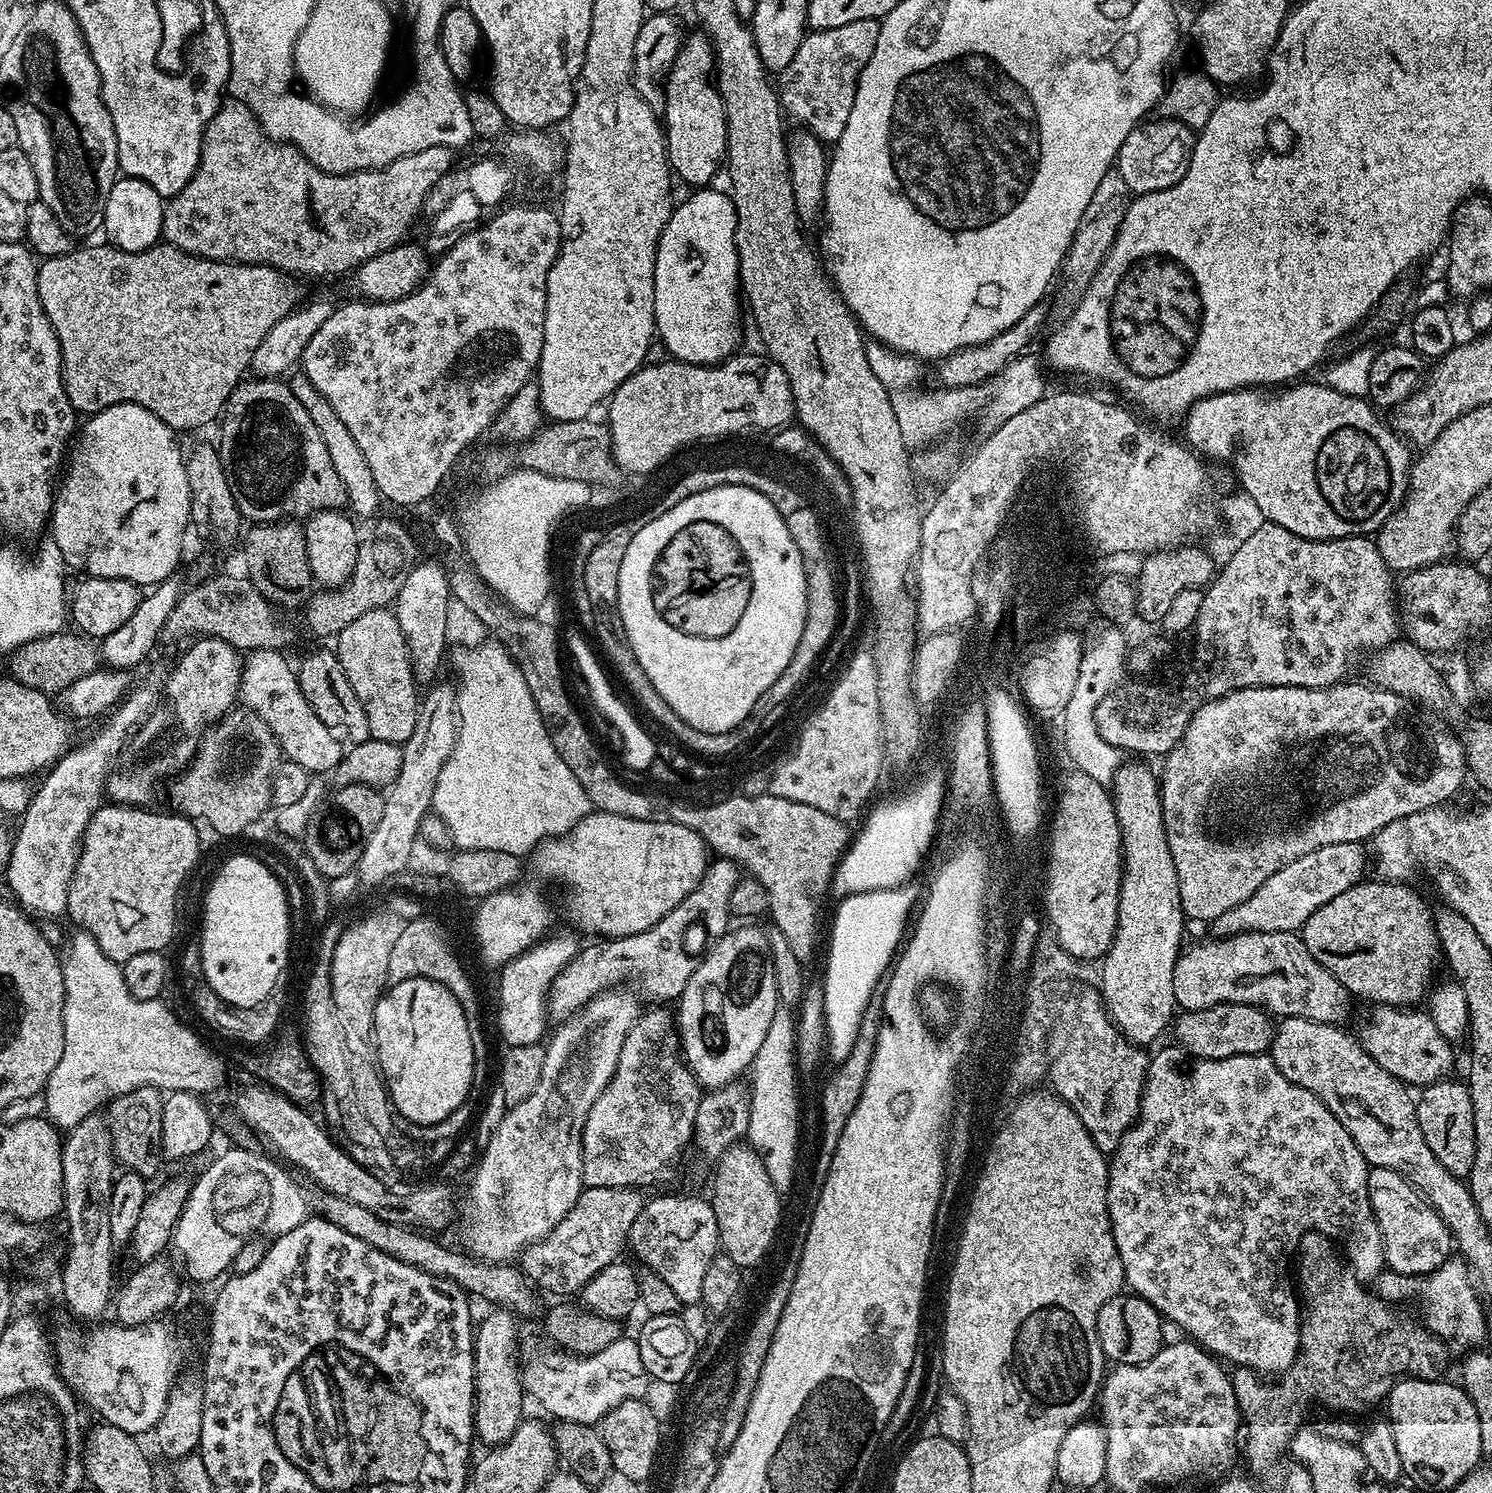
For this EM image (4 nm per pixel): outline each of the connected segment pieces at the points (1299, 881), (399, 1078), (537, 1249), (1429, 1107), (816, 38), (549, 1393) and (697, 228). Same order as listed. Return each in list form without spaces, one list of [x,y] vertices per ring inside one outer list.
[[[1334,842],[1330,846],[1322,846],[1318,850],[1310,850],[1310,854],[1302,854],[1302,858],[1294,858],[1282,870],[1278,870],[1246,902],[1226,910],[1215,920],[1214,928],[1217,937],[1238,935],[1240,932],[1296,932],[1303,929],[1304,923],[1318,910],[1318,906],[1326,906],[1330,898],[1338,898],[1342,890],[1350,890],[1350,886],[1361,883],[1365,879],[1364,867],[1370,864],[1370,856],[1363,843]]]
[[[421,976],[392,984],[380,997],[372,1014],[371,1035],[376,1038],[375,1059],[388,1089],[388,1097],[410,1122],[443,1125],[470,1100],[470,1094],[474,1092],[474,1047],[462,1006],[458,1006],[458,998],[454,998],[446,986]]]
[[[585,1187],[554,1231],[520,1253],[519,1267],[533,1285],[541,1284],[546,1291],[557,1292],[557,1297],[579,1294],[596,1274],[621,1259],[620,1251],[628,1244],[634,1218],[642,1214],[645,1203],[645,1193],[639,1188]]]
[[[1441,1078],[1434,1084],[1427,1085],[1424,1092],[1415,1101],[1418,1126],[1422,1126],[1422,1134],[1426,1138],[1426,1146],[1450,1170],[1450,1174],[1467,1178],[1474,1166],[1476,1153],[1476,1135],[1474,1134],[1474,1102],[1470,1098],[1467,1083],[1460,1084],[1453,1078]]]
[[[863,20],[862,22],[846,22],[846,26],[834,26],[821,32],[812,30],[805,35],[784,71],[779,73],[778,95],[781,109],[789,117],[797,120],[799,127],[805,132],[813,132],[821,142],[834,142],[842,138],[842,130],[846,130],[846,122],[850,122],[850,110],[854,106],[856,83],[866,70],[866,62],[870,62],[870,54],[874,54],[874,46],[878,46],[880,20]]]
[[[621,1338],[606,1350],[589,1356],[573,1356],[555,1346],[532,1348],[523,1353],[520,1380],[525,1393],[532,1396],[557,1421],[599,1425],[605,1414],[622,1406],[627,1400],[644,1400],[647,1397],[650,1377],[642,1366],[640,1345],[635,1339]]]
[[[704,186],[693,196],[688,196],[684,201],[677,203],[672,209],[672,217],[666,222],[662,234],[656,243],[656,257],[654,258],[654,318],[656,319],[656,336],[664,343],[664,348],[669,357],[681,360],[687,364],[719,364],[727,360],[737,351],[740,344],[740,308],[742,312],[742,289],[740,287],[740,267],[738,266],[738,250],[734,242],[736,233],[736,211],[731,195],[727,191],[719,192],[716,186]]]

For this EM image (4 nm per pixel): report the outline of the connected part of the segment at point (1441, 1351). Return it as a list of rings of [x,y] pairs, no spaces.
[[[1308,1232],[1300,1239],[1298,1249],[1298,1260],[1300,1256],[1300,1284],[1298,1280],[1298,1296],[1302,1301],[1302,1311],[1300,1314],[1300,1350],[1296,1354],[1296,1360],[1282,1373],[1279,1378],[1268,1379],[1261,1378],[1251,1368],[1241,1368],[1239,1366],[1231,1369],[1230,1375],[1232,1385],[1234,1386],[1234,1398],[1238,1398],[1238,1406],[1242,1417],[1244,1427],[1244,1439],[1246,1438],[1246,1460],[1249,1468],[1253,1471],[1253,1475],[1260,1476],[1262,1472],[1268,1471],[1272,1463],[1279,1458],[1280,1455],[1289,1451],[1292,1436],[1305,1423],[1304,1415],[1308,1412],[1308,1407],[1311,1404],[1321,1404],[1324,1408],[1329,1408],[1332,1412],[1364,1412],[1367,1408],[1372,1408],[1376,1403],[1387,1401],[1388,1392],[1392,1389],[1393,1384],[1405,1375],[1404,1372],[1412,1364],[1412,1355],[1415,1354],[1416,1348],[1432,1348],[1432,1352],[1436,1355],[1436,1368],[1440,1372],[1444,1372],[1448,1368],[1448,1352],[1450,1353],[1449,1345],[1445,1344],[1439,1336],[1428,1331],[1427,1327],[1419,1319],[1411,1320],[1408,1316],[1403,1316],[1400,1312],[1395,1312],[1393,1305],[1387,1299],[1381,1298],[1375,1291],[1367,1292],[1365,1281],[1359,1280],[1353,1274],[1351,1267],[1346,1263],[1345,1257],[1342,1255],[1341,1249],[1337,1247],[1333,1241],[1326,1236],[1321,1236],[1318,1232]]]

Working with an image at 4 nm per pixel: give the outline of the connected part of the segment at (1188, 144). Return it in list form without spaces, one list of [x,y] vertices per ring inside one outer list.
[[[1167,118],[1152,119],[1145,119],[1143,122],[1137,124],[1134,130],[1130,130],[1130,134],[1126,134],[1126,142],[1122,142],[1119,152],[1116,153],[1114,168],[1120,172],[1122,178],[1125,179],[1126,186],[1136,196],[1150,194],[1158,190],[1166,190],[1180,181],[1190,166],[1192,147],[1196,145],[1196,136],[1193,129],[1187,128],[1182,122]]]

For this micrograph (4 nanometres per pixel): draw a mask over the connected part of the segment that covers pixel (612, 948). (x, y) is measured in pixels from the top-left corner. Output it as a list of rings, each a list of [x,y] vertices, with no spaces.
[[[713,859],[696,889],[682,902],[678,902],[678,906],[674,906],[674,910],[666,914],[666,918],[650,926],[650,930],[642,930],[642,934],[600,938],[592,942],[596,944],[588,944],[585,948],[583,945],[577,951],[576,957],[559,974],[552,977],[546,1005],[549,1021],[569,1020],[579,1008],[586,1006],[595,996],[617,986],[627,986],[635,990],[645,1001],[646,999],[656,1000],[652,1002],[679,1001],[698,963],[697,957],[692,957],[684,949],[684,935],[695,924],[701,924],[712,938],[725,936],[729,932],[730,894],[734,893],[734,886],[741,883],[740,875],[742,876],[741,869],[734,861]]]

